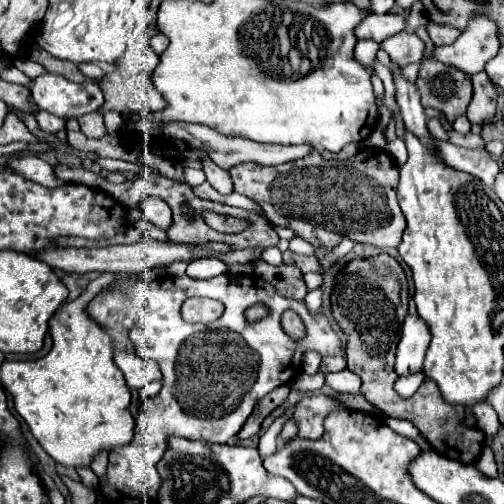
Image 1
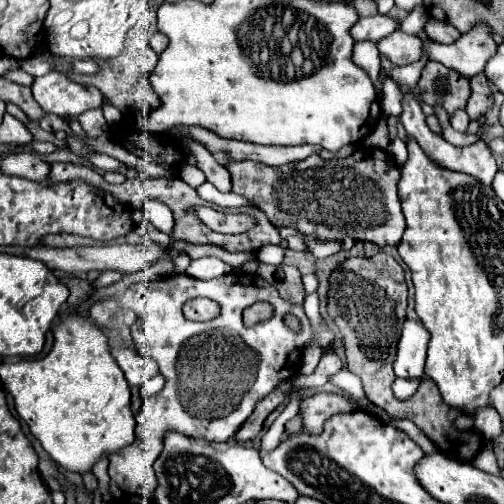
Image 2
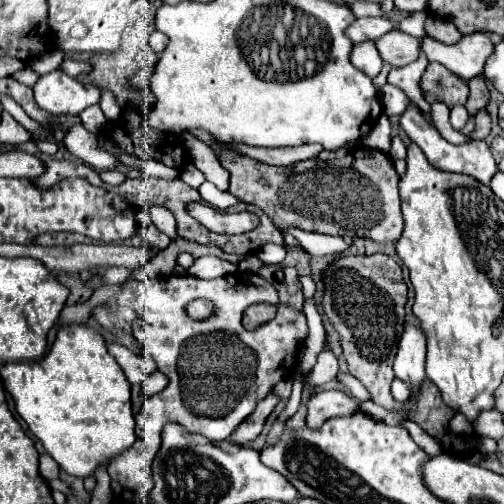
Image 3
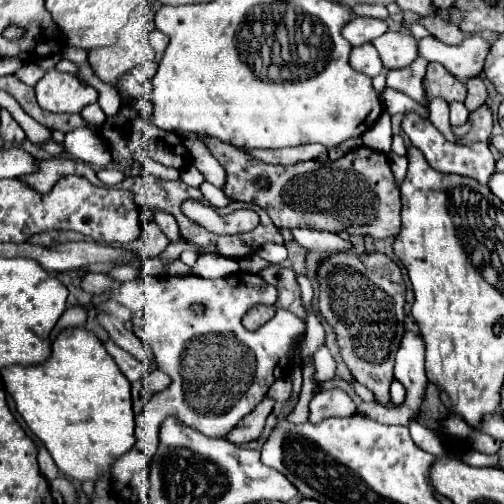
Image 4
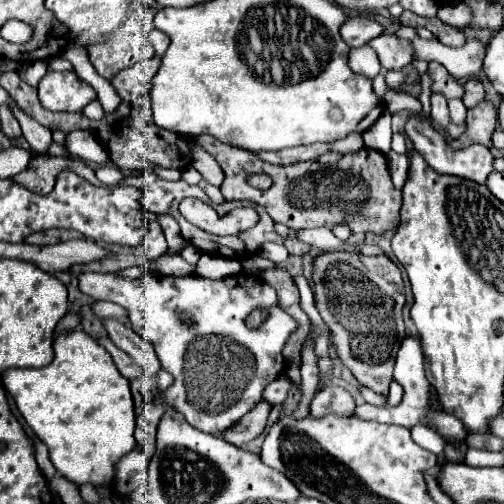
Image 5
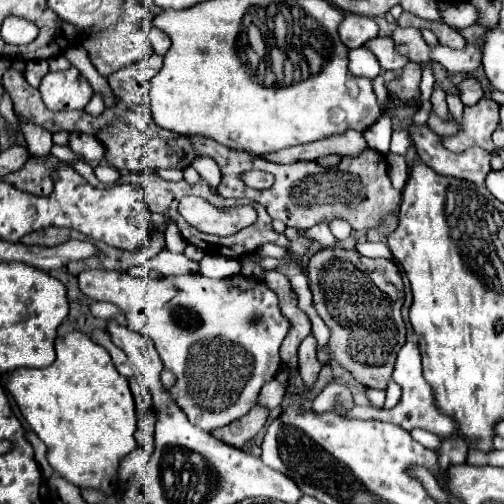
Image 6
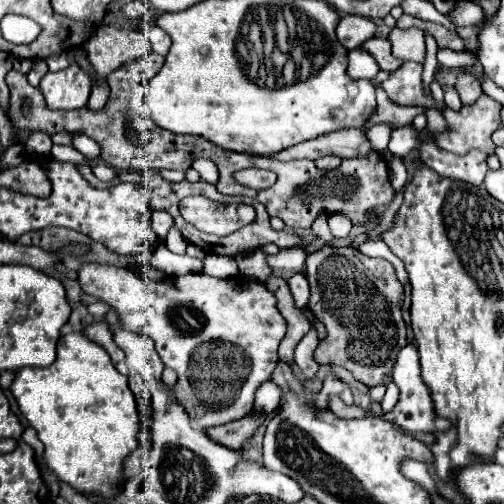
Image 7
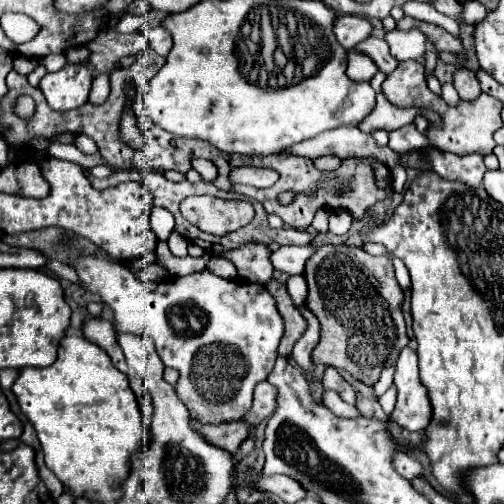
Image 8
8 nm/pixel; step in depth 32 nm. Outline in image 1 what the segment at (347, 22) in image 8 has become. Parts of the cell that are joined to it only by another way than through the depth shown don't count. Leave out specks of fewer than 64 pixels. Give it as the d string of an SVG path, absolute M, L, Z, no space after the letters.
M370 14L356 26L354 36L358 40L370 38L370 40L382 42L388 36L394 36L396 32L402 32L404 24L406 24L406 18L400 16L400 14L382 14L382 16Z

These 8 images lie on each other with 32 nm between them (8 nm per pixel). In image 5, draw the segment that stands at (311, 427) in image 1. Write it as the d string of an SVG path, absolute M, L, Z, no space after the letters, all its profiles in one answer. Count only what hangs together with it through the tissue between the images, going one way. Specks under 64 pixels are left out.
M328 386L324 390L320 390L310 404L310 412L312 416L320 418L326 414L338 414L338 416L350 416L354 410L354 400L350 396L350 392L342 386Z

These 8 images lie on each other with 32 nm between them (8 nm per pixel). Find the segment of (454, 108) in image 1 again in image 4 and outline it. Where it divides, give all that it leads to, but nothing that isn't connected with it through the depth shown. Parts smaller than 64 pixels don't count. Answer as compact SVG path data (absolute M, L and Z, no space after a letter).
M428 64L426 72L426 96L432 100L436 96L444 98L446 102L452 100L464 100L466 98L466 86L458 78L454 78L444 66L440 64Z

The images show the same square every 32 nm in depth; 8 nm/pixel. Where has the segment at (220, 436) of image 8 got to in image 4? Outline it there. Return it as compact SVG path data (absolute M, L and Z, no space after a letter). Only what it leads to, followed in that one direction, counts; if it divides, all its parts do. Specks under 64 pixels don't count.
M264 398L248 416L244 416L244 420L240 420L240 424L232 430L232 434L226 436L226 440L236 446L244 446L256 440L262 434L266 418L272 412L272 408L274 408L274 402L270 398Z

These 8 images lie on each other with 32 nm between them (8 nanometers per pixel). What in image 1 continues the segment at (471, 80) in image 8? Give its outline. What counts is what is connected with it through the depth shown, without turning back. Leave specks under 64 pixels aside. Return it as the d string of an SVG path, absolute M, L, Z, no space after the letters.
M478 72L476 76L472 76L472 86L474 94L466 110L468 120L474 124L486 124L496 108L496 88L488 80L486 72Z

